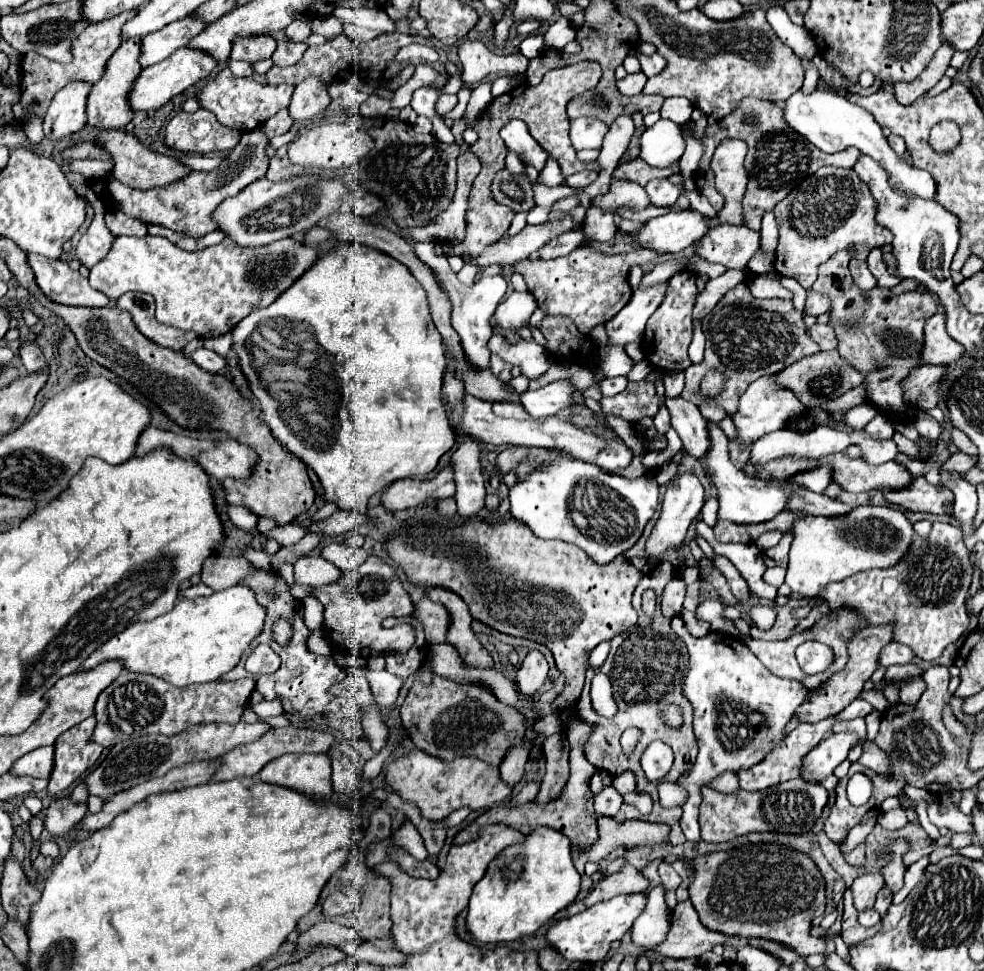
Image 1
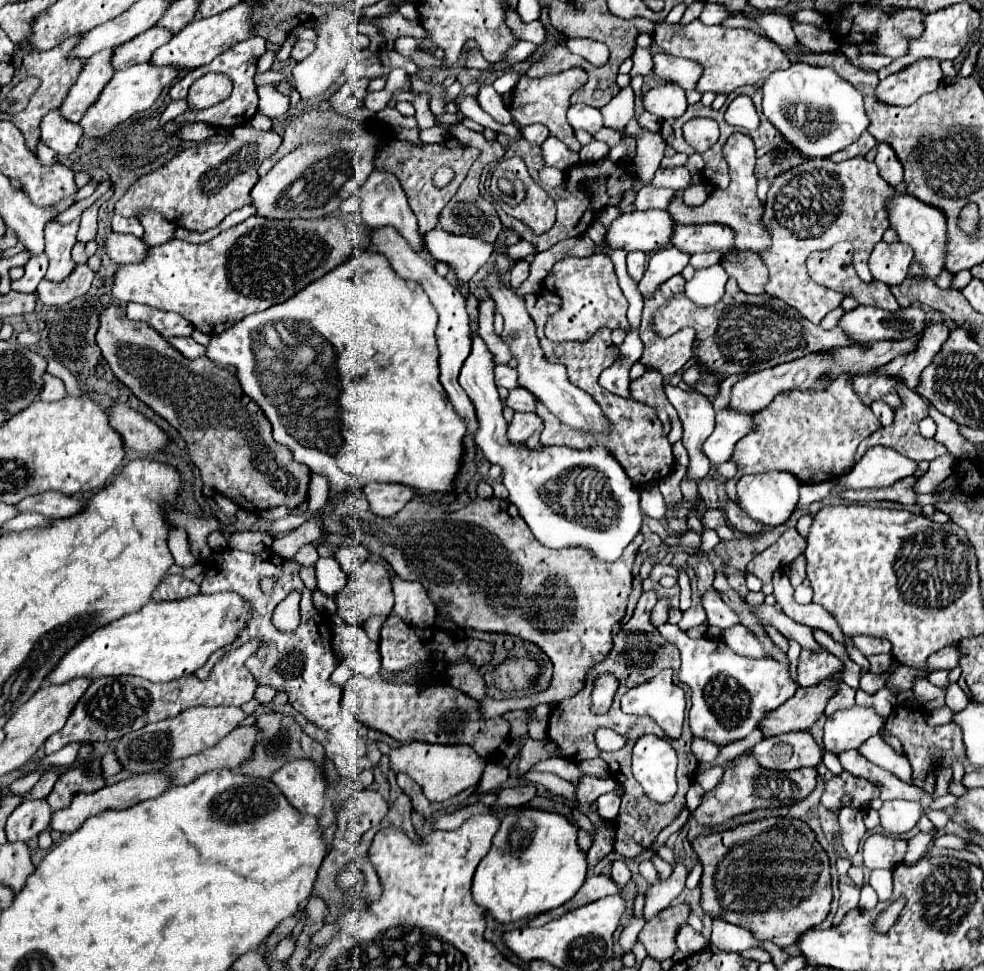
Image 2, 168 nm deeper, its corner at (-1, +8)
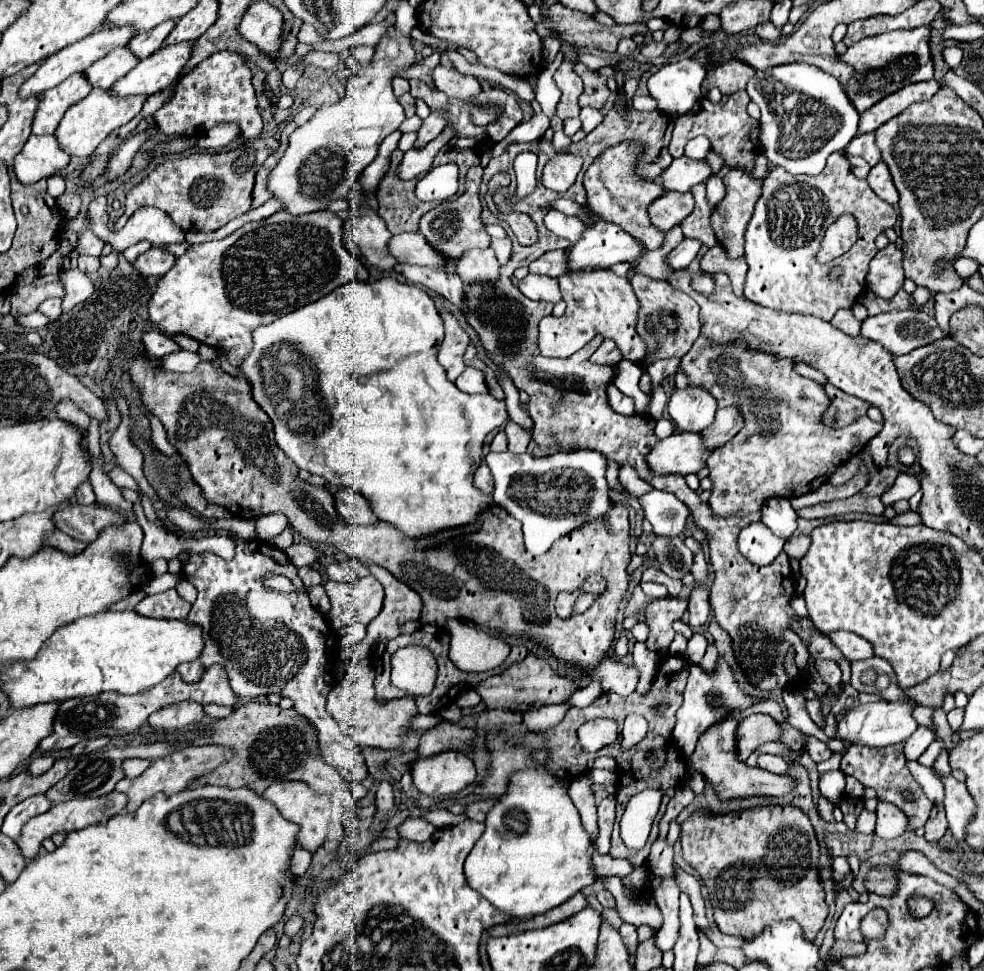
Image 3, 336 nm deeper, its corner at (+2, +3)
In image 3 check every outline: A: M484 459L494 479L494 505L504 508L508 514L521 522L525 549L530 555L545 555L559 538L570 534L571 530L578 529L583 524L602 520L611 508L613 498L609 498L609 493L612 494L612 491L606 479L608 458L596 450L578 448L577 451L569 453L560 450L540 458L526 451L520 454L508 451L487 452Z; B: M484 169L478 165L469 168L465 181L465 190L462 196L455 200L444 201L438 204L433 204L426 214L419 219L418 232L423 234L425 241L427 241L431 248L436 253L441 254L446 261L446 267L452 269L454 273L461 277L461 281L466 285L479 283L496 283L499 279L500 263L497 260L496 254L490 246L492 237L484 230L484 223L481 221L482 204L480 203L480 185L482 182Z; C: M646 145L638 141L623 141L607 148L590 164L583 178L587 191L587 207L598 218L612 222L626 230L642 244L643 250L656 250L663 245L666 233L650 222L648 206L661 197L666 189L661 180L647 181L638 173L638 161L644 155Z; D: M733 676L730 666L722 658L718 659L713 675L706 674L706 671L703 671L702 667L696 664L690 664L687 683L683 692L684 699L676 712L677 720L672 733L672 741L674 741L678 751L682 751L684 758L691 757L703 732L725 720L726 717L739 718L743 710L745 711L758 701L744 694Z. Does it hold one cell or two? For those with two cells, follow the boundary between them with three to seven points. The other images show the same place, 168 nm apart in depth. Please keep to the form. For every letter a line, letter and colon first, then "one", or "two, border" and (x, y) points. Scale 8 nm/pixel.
A: one
B: two, border (489, 245), (467, 248), (456, 259), (452, 269)
C: one
D: one

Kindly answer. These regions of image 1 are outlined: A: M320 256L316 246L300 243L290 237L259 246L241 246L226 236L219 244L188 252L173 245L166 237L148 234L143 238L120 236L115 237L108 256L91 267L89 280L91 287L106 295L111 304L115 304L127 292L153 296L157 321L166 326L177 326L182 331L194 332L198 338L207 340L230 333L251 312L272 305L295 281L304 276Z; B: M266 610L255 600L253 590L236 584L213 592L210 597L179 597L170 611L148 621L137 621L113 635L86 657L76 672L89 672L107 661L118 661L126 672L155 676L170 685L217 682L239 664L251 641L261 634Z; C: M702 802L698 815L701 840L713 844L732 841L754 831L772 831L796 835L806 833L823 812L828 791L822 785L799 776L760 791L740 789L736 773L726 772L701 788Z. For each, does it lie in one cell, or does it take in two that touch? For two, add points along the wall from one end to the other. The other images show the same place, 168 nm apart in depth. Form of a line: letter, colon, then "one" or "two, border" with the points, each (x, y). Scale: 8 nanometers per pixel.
A: one
B: one
C: two, border (705, 786), (726, 793), (733, 793), (739, 789)

